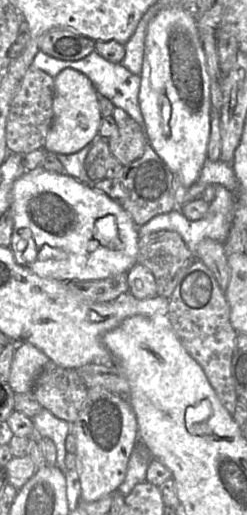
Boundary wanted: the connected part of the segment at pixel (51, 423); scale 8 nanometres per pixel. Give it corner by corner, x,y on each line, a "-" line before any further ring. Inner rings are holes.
45,408
31,418
35,429
43,437
50,438
57,449
57,467
65,474
66,472
66,437
71,432
71,424
57,418

